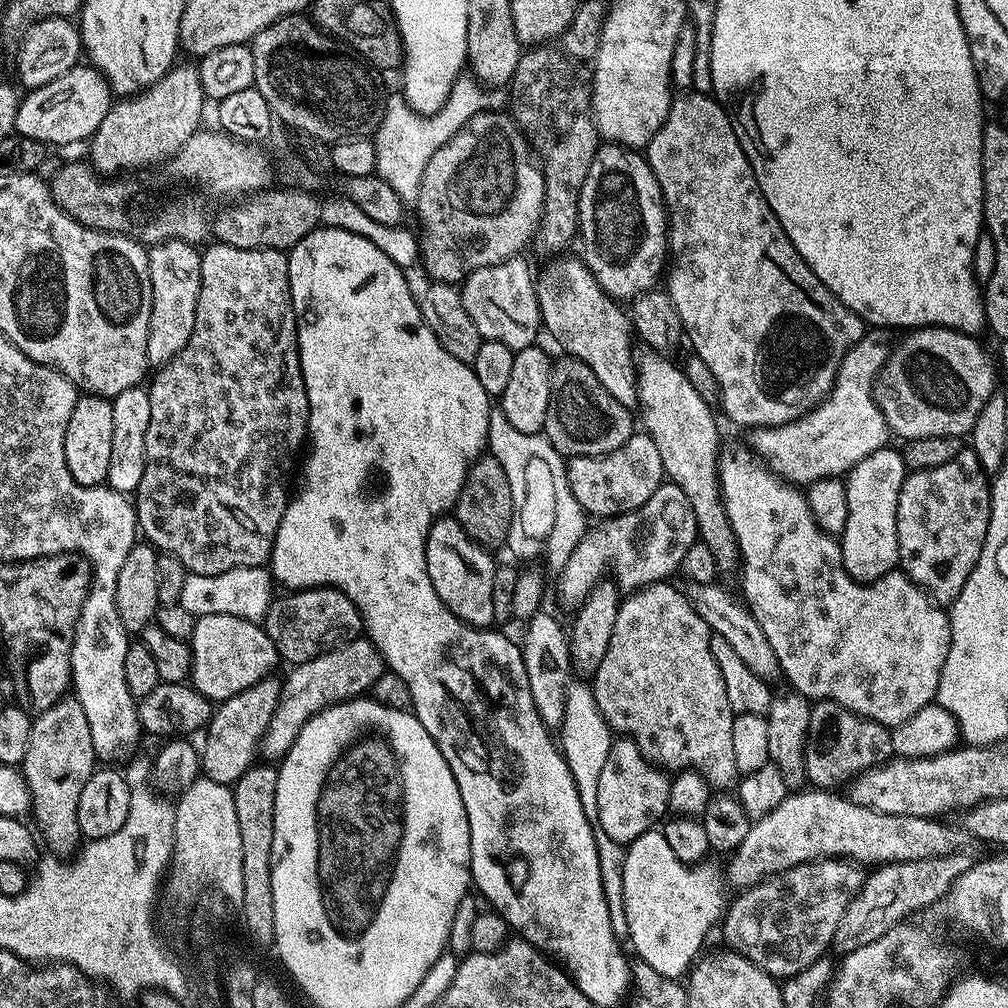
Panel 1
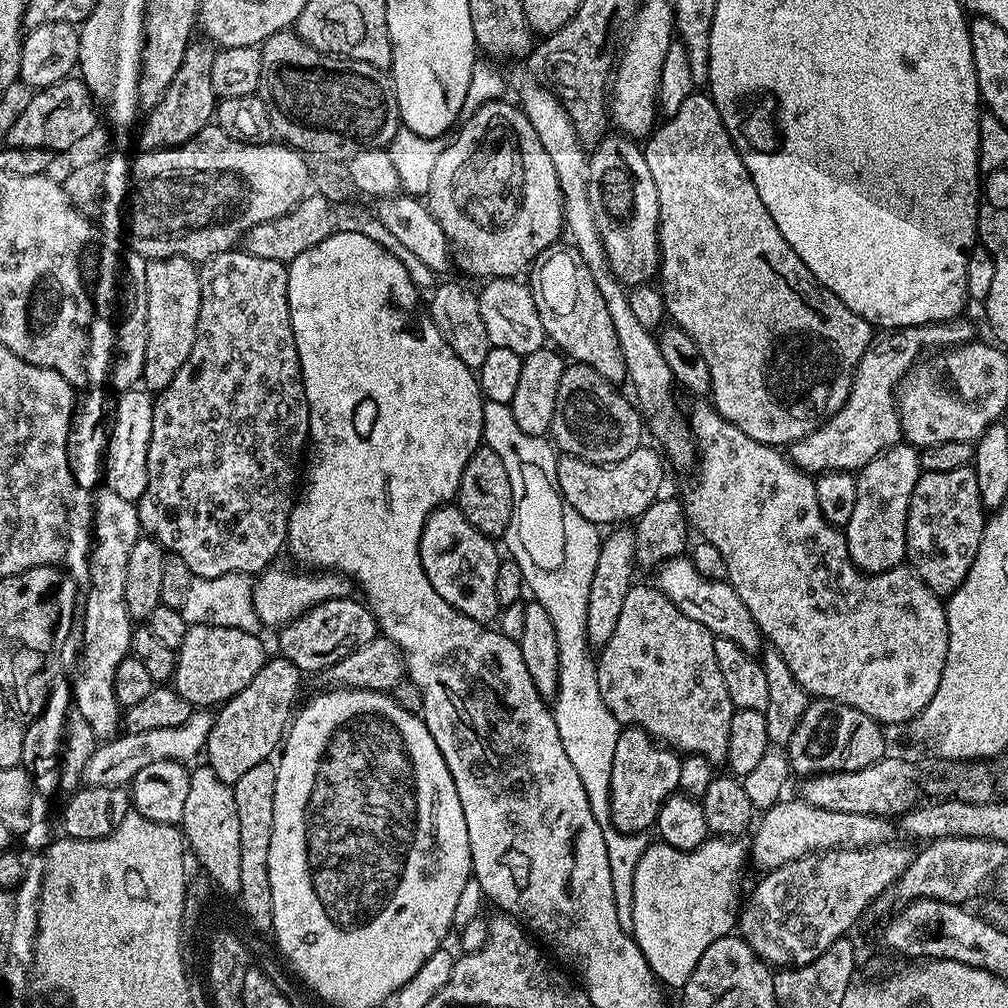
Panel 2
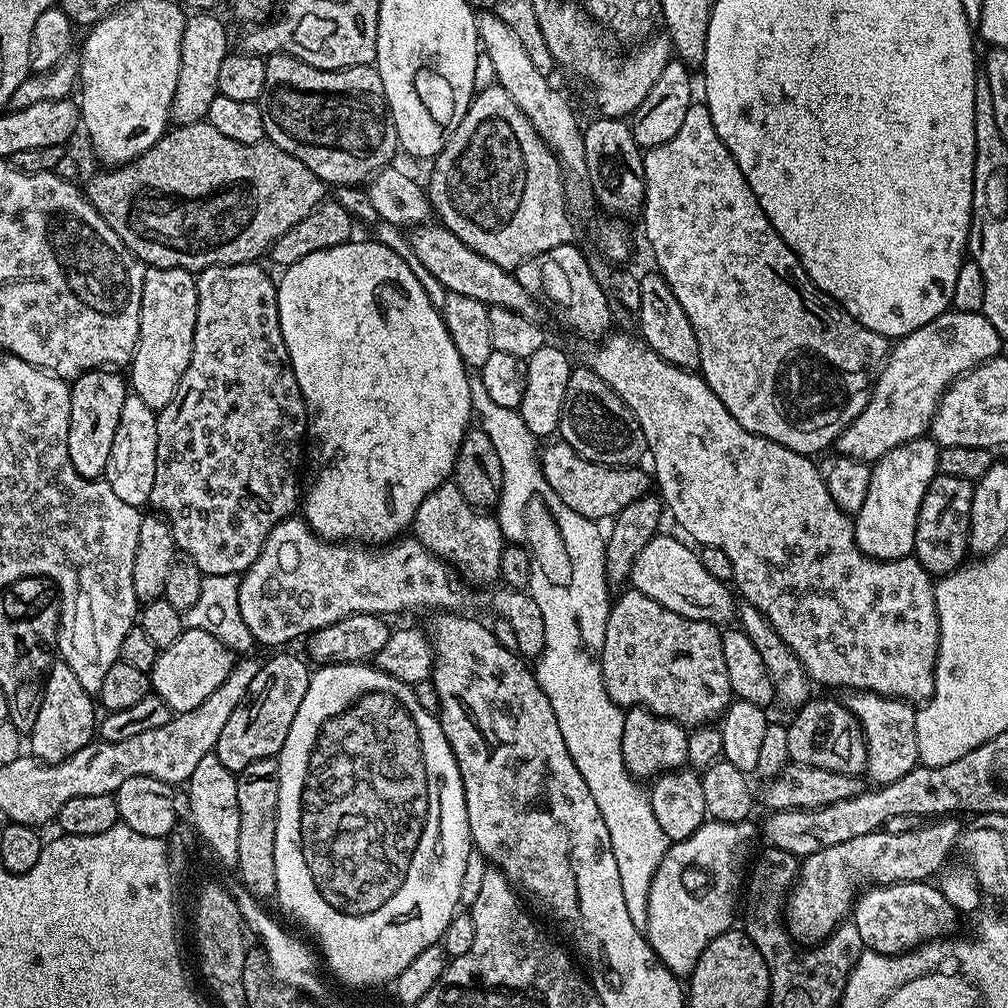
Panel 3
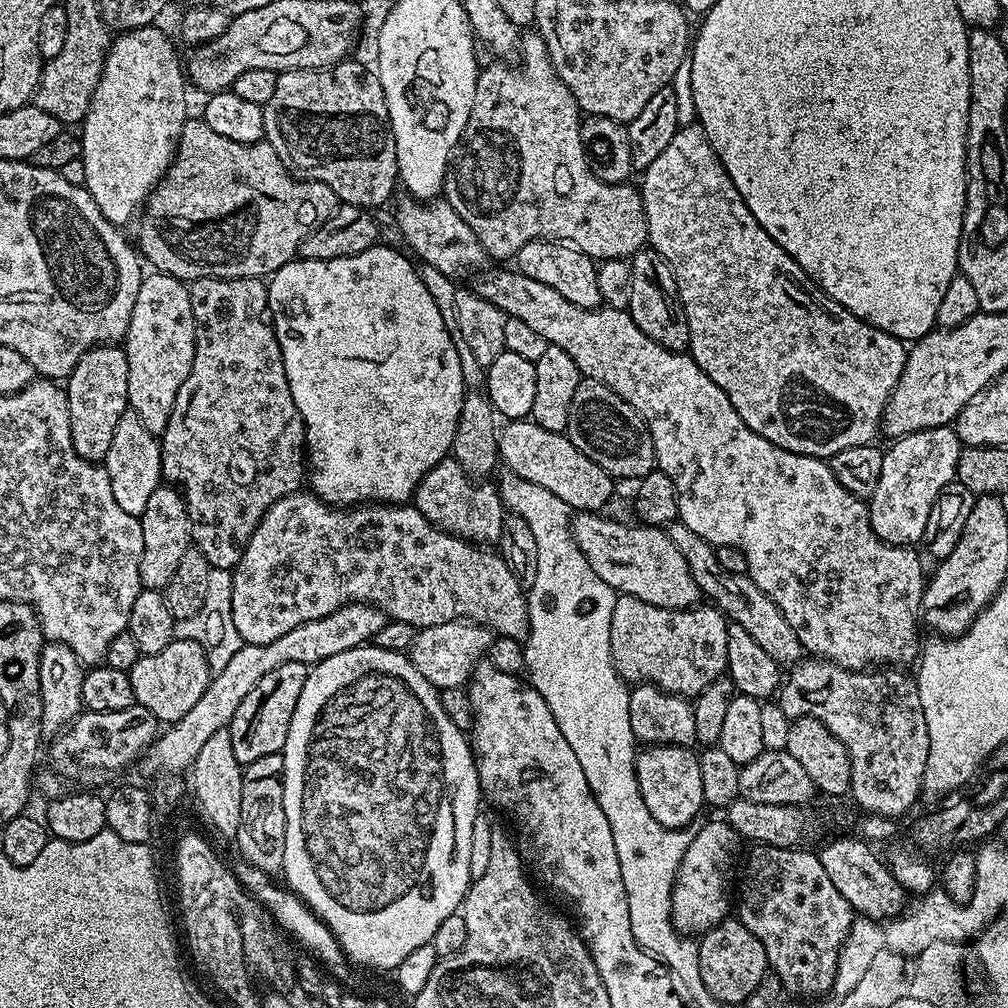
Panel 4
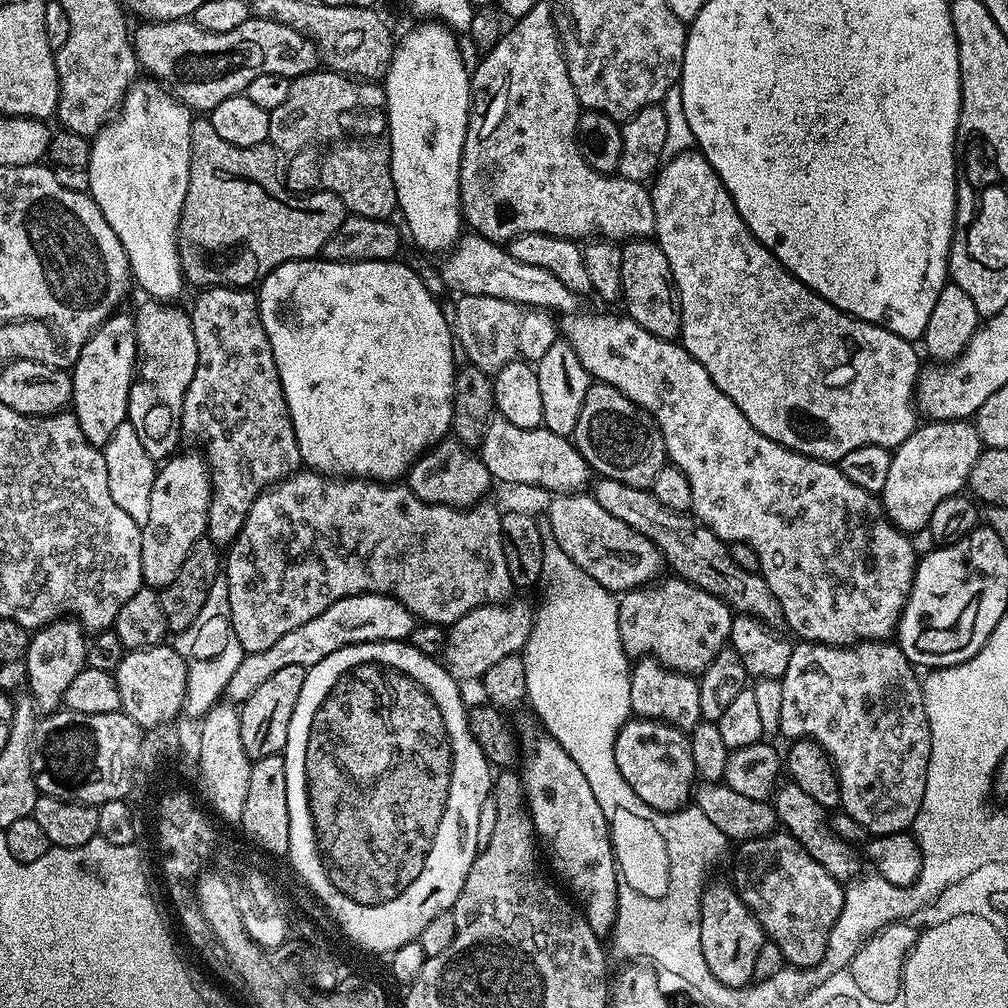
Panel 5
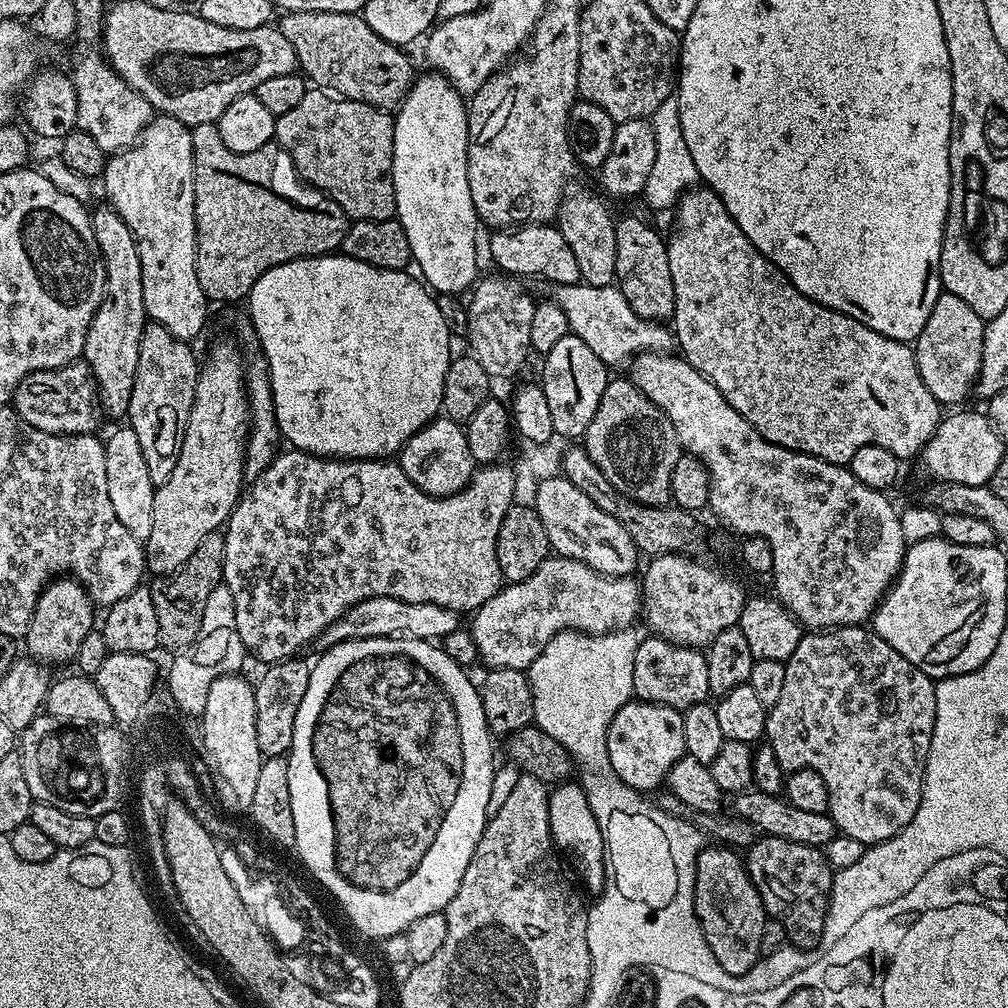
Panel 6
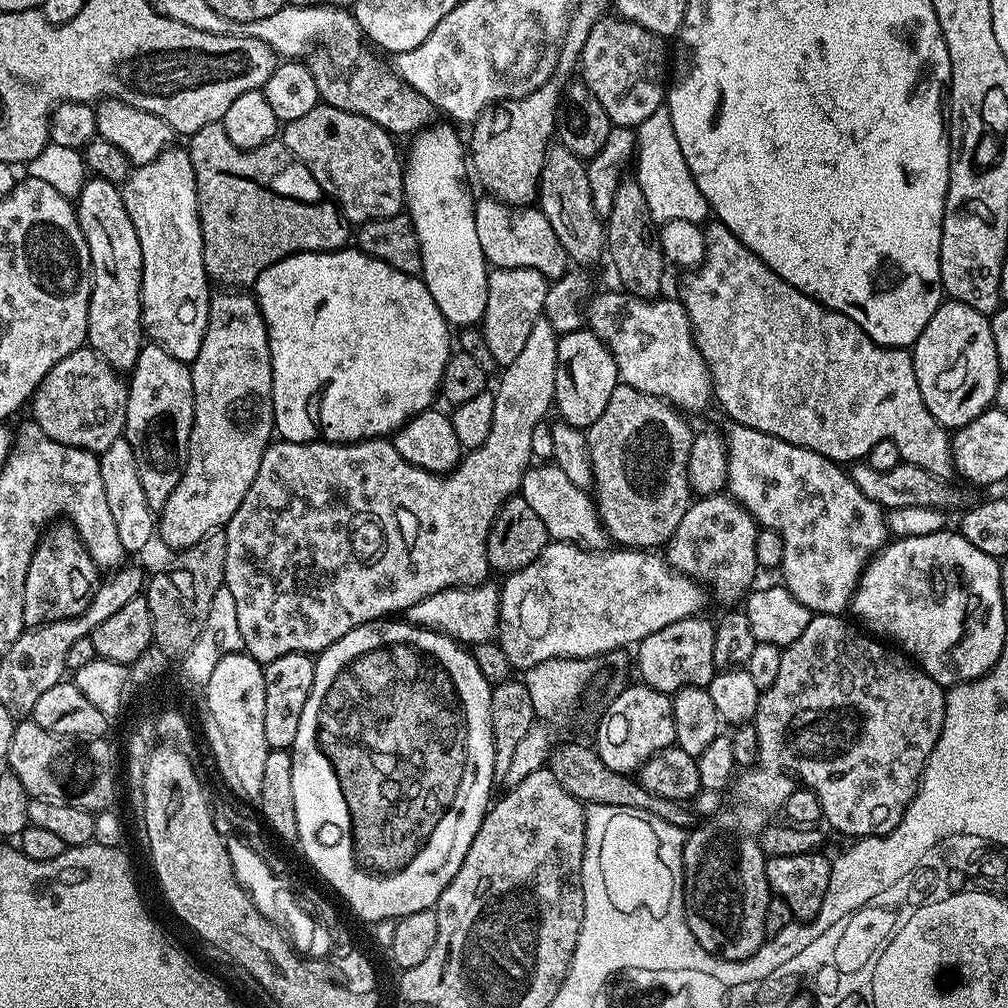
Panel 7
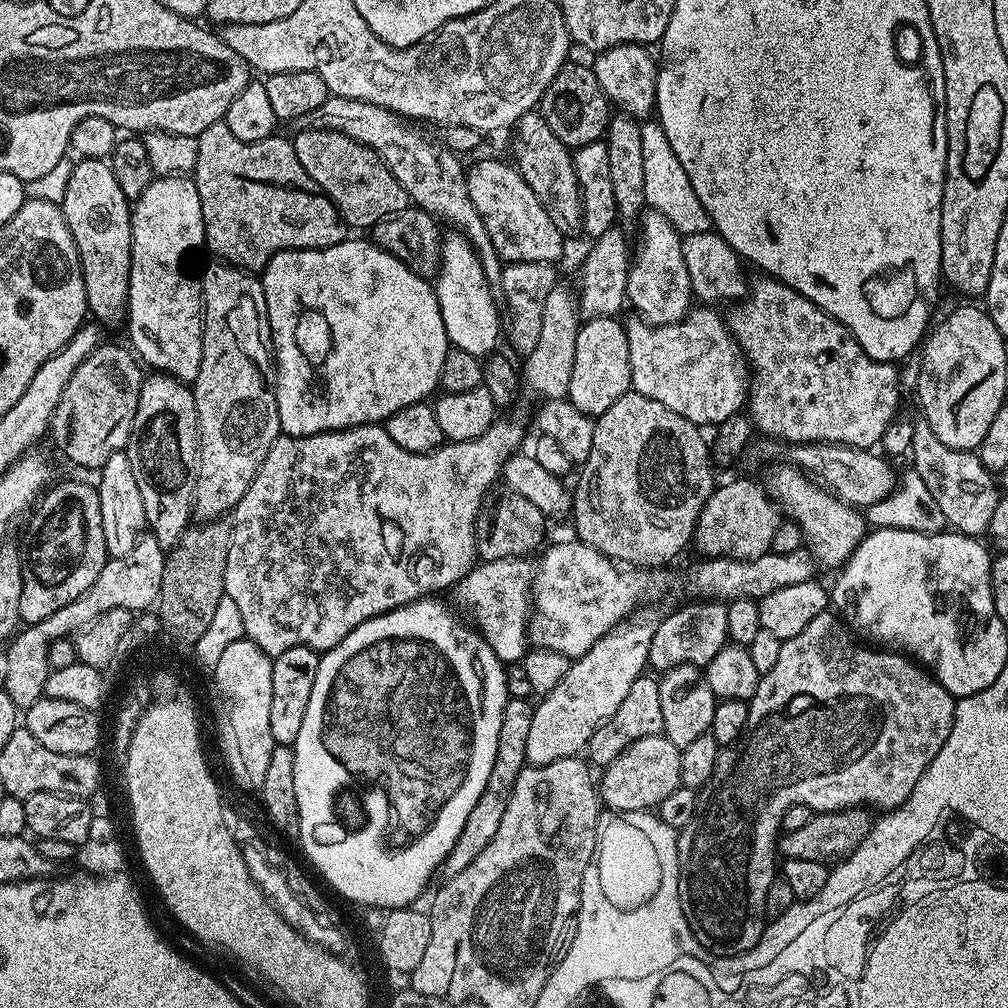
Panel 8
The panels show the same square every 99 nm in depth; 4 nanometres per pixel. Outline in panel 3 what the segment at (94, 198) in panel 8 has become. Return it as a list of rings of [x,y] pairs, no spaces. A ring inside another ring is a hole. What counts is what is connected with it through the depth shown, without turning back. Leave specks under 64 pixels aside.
[[[96,368],[77,376],[70,384],[70,462],[74,470],[88,480],[104,475],[106,462],[110,458],[110,446],[114,446],[114,430],[118,430],[118,418],[122,415],[122,402],[130,395],[129,385],[120,375],[116,370]]]

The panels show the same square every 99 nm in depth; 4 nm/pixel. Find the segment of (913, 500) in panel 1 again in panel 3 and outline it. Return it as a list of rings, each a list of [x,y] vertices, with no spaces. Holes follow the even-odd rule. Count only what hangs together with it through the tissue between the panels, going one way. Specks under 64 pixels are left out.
[[[936,475],[930,482],[918,510],[918,526],[914,534],[914,558],[933,577],[947,576],[965,563],[970,530],[970,502],[973,481]]]

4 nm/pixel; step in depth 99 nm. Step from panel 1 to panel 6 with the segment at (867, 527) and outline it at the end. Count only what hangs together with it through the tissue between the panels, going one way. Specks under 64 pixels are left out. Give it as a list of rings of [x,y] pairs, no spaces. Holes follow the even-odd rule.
[[[956,410],[953,416],[945,415],[940,421],[940,425],[936,427],[936,432],[930,438],[930,442],[926,442],[924,451],[920,453],[919,463],[924,463],[926,471],[932,475],[931,479],[936,482],[945,484],[965,484],[966,486],[982,486],[988,484],[992,479],[994,470],[998,468],[998,462],[1002,462],[1002,458],[1006,455],[1005,437],[997,432],[996,427],[992,425],[991,420],[983,411],[980,412],[960,412],[964,410]]]

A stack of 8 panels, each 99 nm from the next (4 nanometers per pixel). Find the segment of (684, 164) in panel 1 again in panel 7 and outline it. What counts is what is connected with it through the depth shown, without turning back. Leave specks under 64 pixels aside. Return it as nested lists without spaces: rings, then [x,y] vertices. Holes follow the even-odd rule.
[[[712,222],[712,225],[704,228],[704,260],[699,266],[683,273],[684,281],[680,284],[678,299],[684,305],[686,314],[692,323],[692,334],[696,338],[696,345],[702,354],[702,358],[708,367],[708,373],[712,376],[712,391],[715,403],[720,403],[724,407],[724,412],[729,417],[729,421],[750,426],[754,430],[762,430],[762,434],[770,434],[774,438],[782,438],[782,442],[790,442],[794,446],[802,446],[806,450],[814,450],[814,454],[822,454],[826,458],[835,460],[837,464],[844,466],[849,462],[860,462],[867,457],[868,452],[878,442],[892,440],[894,446],[898,446],[900,459],[905,464],[913,464],[922,470],[926,470],[934,476],[948,478],[953,475],[952,466],[952,442],[949,429],[941,426],[926,410],[926,402],[922,402],[922,390],[918,390],[918,378],[914,374],[914,362],[911,351],[903,348],[884,348],[881,344],[876,344],[846,314],[835,312],[819,304],[816,300],[811,300],[806,294],[802,294],[790,282],[786,282],[758,254],[751,252],[746,245],[731,230],[722,223]]]

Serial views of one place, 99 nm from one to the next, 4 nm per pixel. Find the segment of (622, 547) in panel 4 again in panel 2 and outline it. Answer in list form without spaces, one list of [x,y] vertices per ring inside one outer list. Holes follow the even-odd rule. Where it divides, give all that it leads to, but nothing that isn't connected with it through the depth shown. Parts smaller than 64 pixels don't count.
[[[686,556],[672,557],[664,561],[659,565],[656,574],[658,574],[657,587],[666,593],[688,618],[702,623],[716,637],[730,638],[747,653],[757,655],[763,649],[764,639],[760,628],[732,584],[723,580],[703,578],[691,559]]]

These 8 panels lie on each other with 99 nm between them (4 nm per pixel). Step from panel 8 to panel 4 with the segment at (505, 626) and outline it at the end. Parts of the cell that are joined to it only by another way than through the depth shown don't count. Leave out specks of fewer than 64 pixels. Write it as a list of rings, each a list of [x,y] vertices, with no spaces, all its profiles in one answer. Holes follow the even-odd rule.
[[[347,604],[334,614],[326,614],[326,618],[318,618],[314,622],[302,622],[302,626],[294,626],[294,630],[282,634],[282,638],[274,638],[269,644],[241,643],[238,654],[226,662],[226,666],[209,679],[206,690],[194,706],[181,720],[165,727],[156,739],[148,745],[143,753],[144,768],[148,772],[184,772],[192,767],[194,758],[202,750],[202,745],[207,742],[218,730],[228,727],[234,718],[234,710],[242,706],[242,698],[270,674],[278,666],[286,662],[302,662],[306,666],[321,664],[326,658],[334,654],[351,652],[353,648],[367,645],[382,630],[386,622],[384,611],[375,608],[373,604]]]

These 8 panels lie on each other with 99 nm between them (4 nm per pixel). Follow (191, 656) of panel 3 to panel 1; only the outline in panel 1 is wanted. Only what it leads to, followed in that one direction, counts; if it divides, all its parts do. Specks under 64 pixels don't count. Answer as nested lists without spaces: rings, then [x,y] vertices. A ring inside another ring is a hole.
[[[206,614],[199,617],[190,641],[192,674],[190,683],[210,702],[223,702],[234,694],[273,675],[272,667],[278,664],[274,642],[265,634],[259,623],[243,620],[230,614]]]

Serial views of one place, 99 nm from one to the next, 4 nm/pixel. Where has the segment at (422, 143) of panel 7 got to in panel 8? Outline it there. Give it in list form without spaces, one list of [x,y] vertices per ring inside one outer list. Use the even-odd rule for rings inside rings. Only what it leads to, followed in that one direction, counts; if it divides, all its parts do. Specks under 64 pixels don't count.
[[[455,230],[449,233],[440,242],[440,271],[434,280],[442,322],[451,347],[484,358],[497,351],[499,344],[496,343],[502,340],[502,312],[497,297],[496,300],[492,297],[493,285],[485,278],[471,242]]]

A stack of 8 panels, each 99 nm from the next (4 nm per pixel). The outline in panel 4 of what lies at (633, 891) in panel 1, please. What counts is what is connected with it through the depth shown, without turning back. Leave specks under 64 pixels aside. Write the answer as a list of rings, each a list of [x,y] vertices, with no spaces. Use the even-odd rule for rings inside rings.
[[[723,819],[712,820],[695,829],[690,846],[672,883],[672,924],[681,934],[703,934],[729,915],[728,887],[733,887],[732,859],[736,856],[738,837]]]

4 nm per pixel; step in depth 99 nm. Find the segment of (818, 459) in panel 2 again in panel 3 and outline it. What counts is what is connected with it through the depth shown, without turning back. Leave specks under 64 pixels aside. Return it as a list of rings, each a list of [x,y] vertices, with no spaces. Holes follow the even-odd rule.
[[[949,310],[935,316],[926,326],[914,330],[910,334],[899,337],[891,345],[890,351],[883,361],[872,385],[871,396],[865,409],[849,425],[841,431],[834,443],[835,451],[844,456],[875,462],[880,460],[890,450],[902,446],[911,440],[921,439],[929,431],[932,419],[936,413],[942,394],[959,376],[978,367],[995,356],[1001,355],[1002,341],[998,330],[990,326],[983,312],[957,312]]]

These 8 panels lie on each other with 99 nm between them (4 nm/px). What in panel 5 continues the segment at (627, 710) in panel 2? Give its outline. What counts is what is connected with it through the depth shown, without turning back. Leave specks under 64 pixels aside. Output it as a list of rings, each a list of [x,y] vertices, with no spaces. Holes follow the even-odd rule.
[[[661,579],[651,586],[635,588],[619,597],[618,634],[622,638],[624,653],[629,658],[655,656],[675,672],[699,674],[706,670],[706,666],[710,666],[710,662],[714,662],[714,654],[718,654],[718,650],[722,650],[728,644],[734,613],[726,602],[722,602],[714,594],[685,580],[671,579]]]

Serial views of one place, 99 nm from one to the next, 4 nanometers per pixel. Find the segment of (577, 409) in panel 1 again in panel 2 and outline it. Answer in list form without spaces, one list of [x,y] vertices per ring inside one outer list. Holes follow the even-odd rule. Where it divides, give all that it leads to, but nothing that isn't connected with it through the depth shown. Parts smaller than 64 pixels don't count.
[[[569,363],[562,374],[562,382],[558,382],[558,398],[554,398],[554,418],[552,419],[551,439],[555,447],[563,455],[577,456],[591,464],[613,464],[634,449],[641,447],[640,428],[642,432],[642,416],[637,405],[620,393],[617,385],[611,384],[598,370],[585,364]]]

